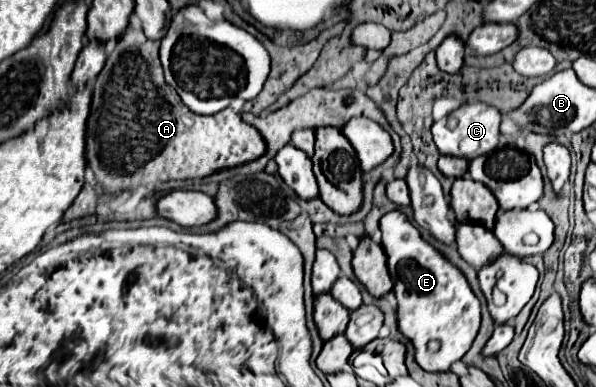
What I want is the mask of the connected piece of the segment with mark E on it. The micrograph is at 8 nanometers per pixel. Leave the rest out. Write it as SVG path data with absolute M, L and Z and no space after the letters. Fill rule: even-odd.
M401 211L383 215L381 231L381 245L387 255L387 267L399 303L399 329L405 337L411 339L419 367L423 367L425 371L449 371L449 365L453 361L459 361L467 353L471 341L479 331L479 299L473 295L465 275L445 257L441 257L441 253L437 253L429 243L425 243L419 231L407 221ZM437 333L445 333L445 337L437 337ZM431 339L441 341L441 349L437 353L427 351L427 341Z

